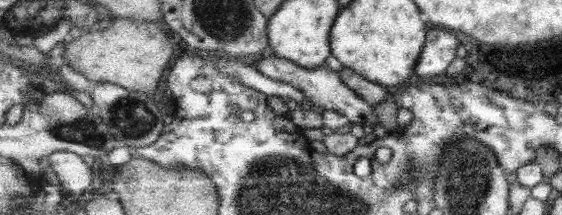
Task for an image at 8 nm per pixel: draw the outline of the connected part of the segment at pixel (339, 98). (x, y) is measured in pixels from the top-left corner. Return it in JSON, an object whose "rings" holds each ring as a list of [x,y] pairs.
{"rings":[[[280,56],[267,57],[257,63],[251,62],[250,64],[272,79],[294,85],[296,89],[303,91],[308,100],[316,106],[343,113],[349,121],[360,123],[362,126],[373,128],[379,123],[379,117],[375,115],[375,109],[372,105],[353,91],[351,87],[348,87],[341,79],[339,72],[331,71],[327,66],[318,69],[303,68]]]}

